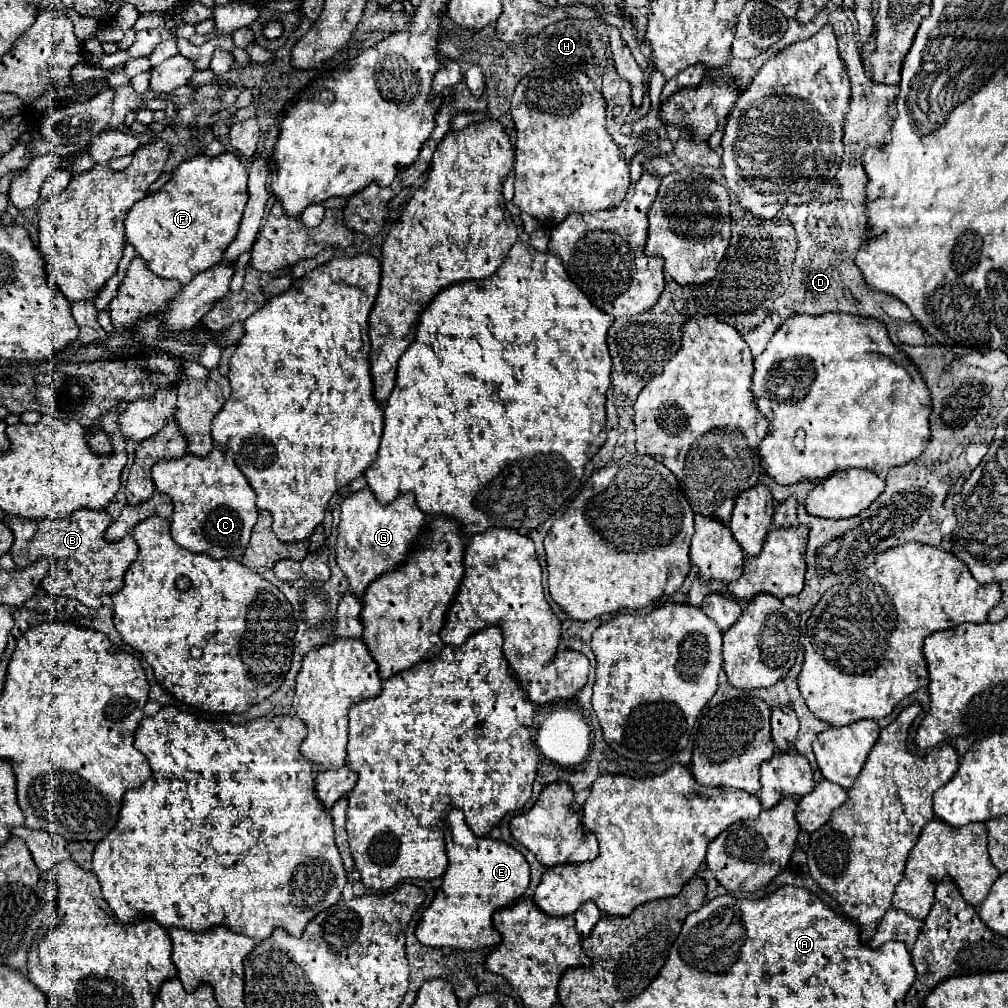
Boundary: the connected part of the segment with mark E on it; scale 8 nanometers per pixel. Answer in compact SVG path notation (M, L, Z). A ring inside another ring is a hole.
M453 809L447 815L445 821L445 849L447 849L447 857L449 857L449 867L443 875L443 885L437 891L433 903L425 909L421 921L417 923L415 935L419 939L421 945L427 947L451 947L451 949L485 949L485 947L493 947L501 943L501 935L497 931L493 931L493 923L491 923L491 915L501 909L501 907L509 907L513 905L519 897L523 897L525 889L529 887L529 863L525 861L525 857L509 847L503 841L495 841L491 837L477 837L473 835L473 831L467 827L465 819L463 819L463 811Z

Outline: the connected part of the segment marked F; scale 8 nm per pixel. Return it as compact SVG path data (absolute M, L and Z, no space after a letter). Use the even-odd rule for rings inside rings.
M223 153L217 157L195 155L191 159L185 159L175 169L173 179L161 191L147 195L129 209L125 217L125 235L127 241L135 245L137 255L147 263L147 267L155 275L163 279L177 279L181 285L187 285L197 273L221 261L225 247L229 247L229 243L237 235L245 203L247 203L247 167L237 155L233 153Z

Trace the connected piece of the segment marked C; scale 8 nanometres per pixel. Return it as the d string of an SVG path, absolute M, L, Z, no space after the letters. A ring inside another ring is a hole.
M215 447L207 457L185 453L177 461L157 461L151 469L151 479L159 493L171 497L173 541L187 551L207 553L213 559L239 559L243 555L259 511L255 507L253 487L235 467L229 451Z

